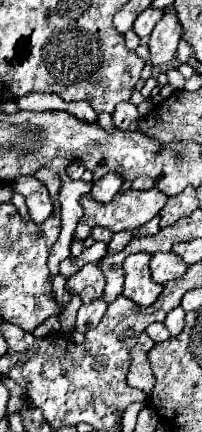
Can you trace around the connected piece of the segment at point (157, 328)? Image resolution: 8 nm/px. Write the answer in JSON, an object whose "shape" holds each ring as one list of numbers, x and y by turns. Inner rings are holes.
{"shape":[[152,323,152,325,146,329,146,333,148,333,156,343,160,343,160,341,164,341,164,339,170,337,170,335,168,335,168,329,166,329,162,323]]}

